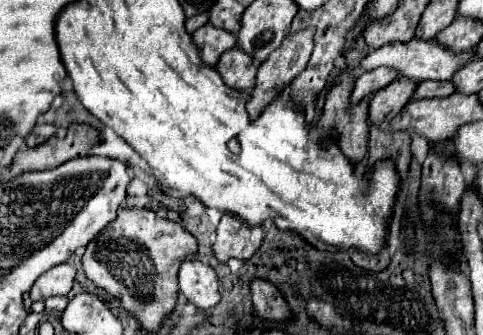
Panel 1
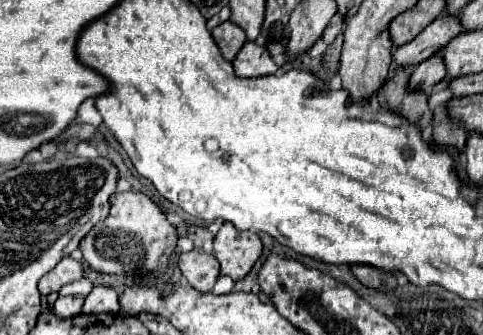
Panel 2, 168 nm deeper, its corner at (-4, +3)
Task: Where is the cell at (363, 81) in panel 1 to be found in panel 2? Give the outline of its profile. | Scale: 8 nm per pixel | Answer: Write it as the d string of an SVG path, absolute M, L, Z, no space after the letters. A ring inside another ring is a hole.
M442 13L436 21L432 21L414 41L398 47L394 51L394 61L398 69L404 67L416 67L420 61L426 61L432 57L440 47L444 47L446 41L456 37L456 33L462 33L464 29L458 23L458 17Z

